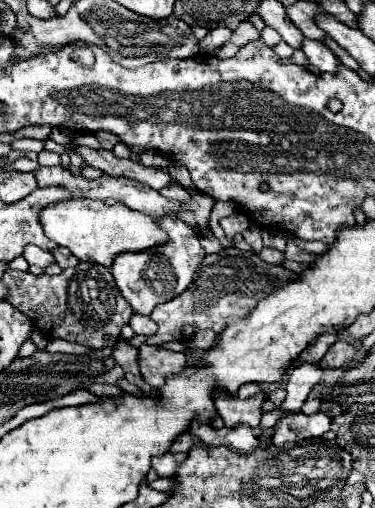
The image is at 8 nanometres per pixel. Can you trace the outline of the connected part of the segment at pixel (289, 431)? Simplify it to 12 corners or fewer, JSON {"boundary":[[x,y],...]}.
{"boundary":[[291,413],[277,421],[273,445],[321,437],[325,413]]}

